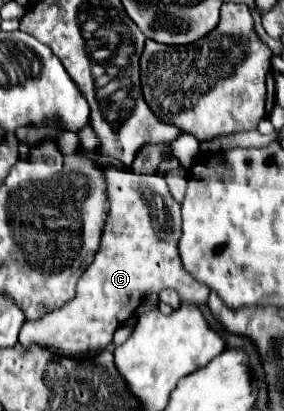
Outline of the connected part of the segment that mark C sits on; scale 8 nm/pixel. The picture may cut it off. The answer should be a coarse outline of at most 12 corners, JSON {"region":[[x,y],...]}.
{"region":[[107,173],[95,261],[19,343],[99,353],[147,291],[201,305],[181,263],[181,205]]}

